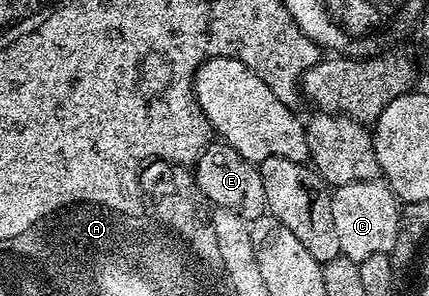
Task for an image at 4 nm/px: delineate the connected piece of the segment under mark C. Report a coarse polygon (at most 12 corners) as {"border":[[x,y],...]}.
{"border":[[381,180],[333,190],[340,251],[396,247],[400,202]]}

